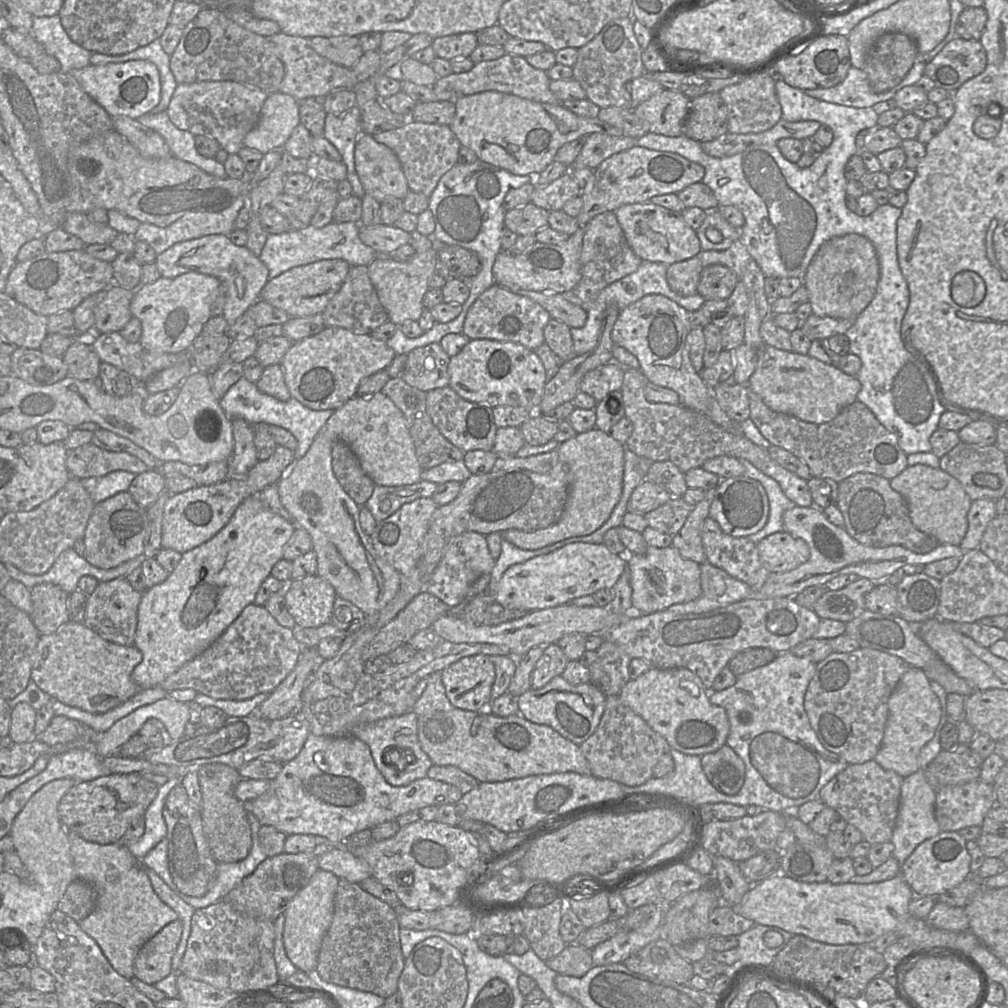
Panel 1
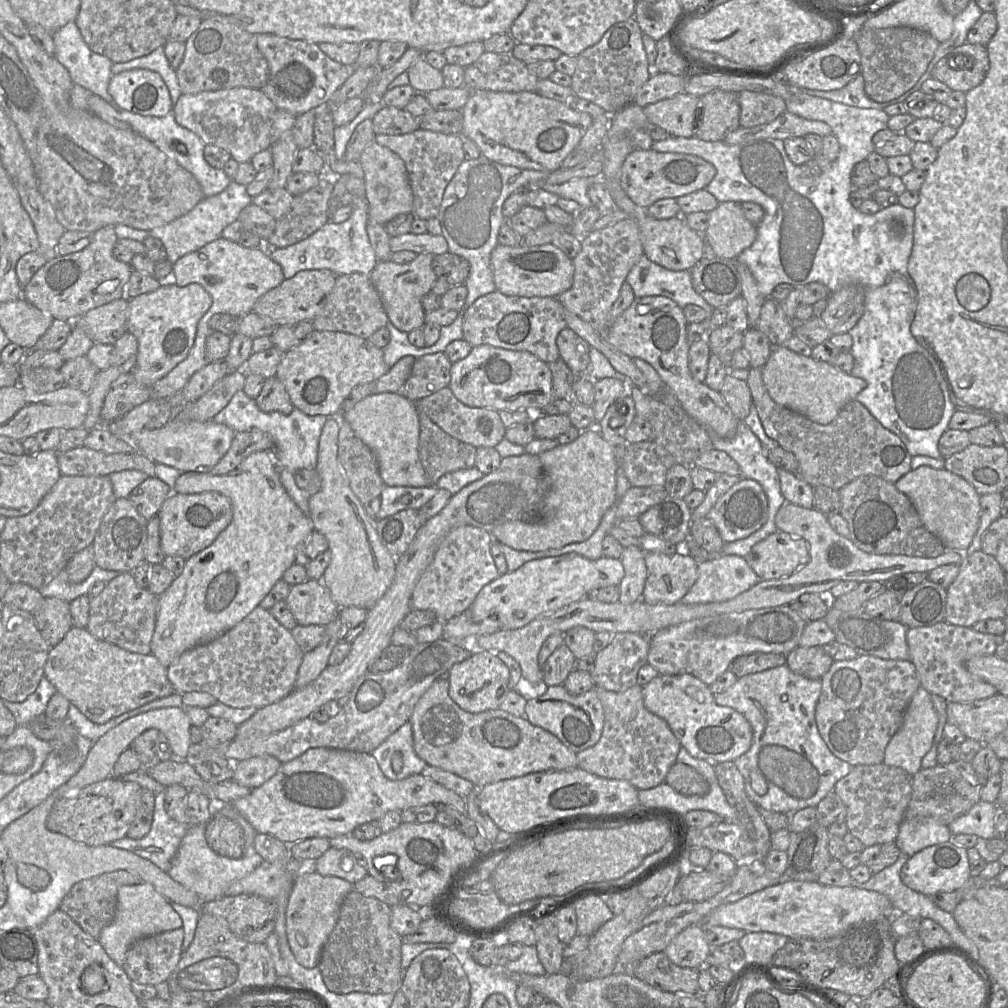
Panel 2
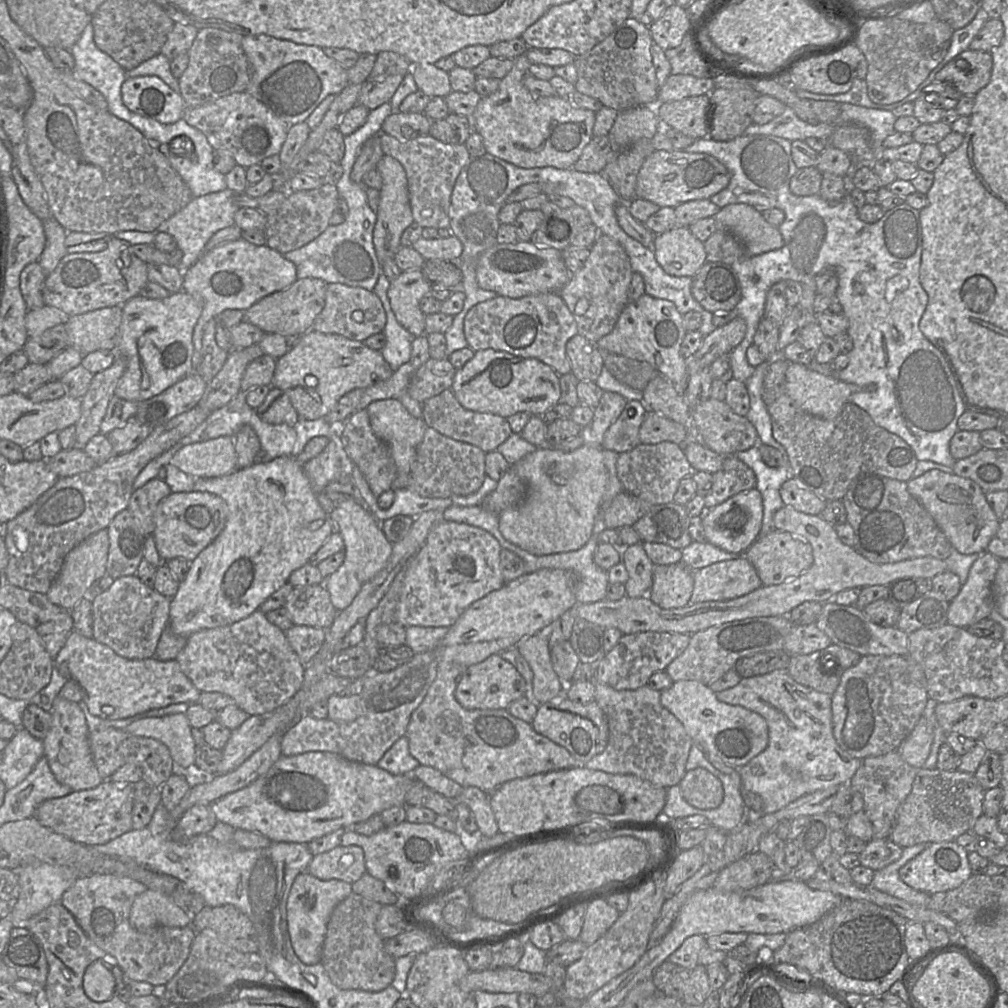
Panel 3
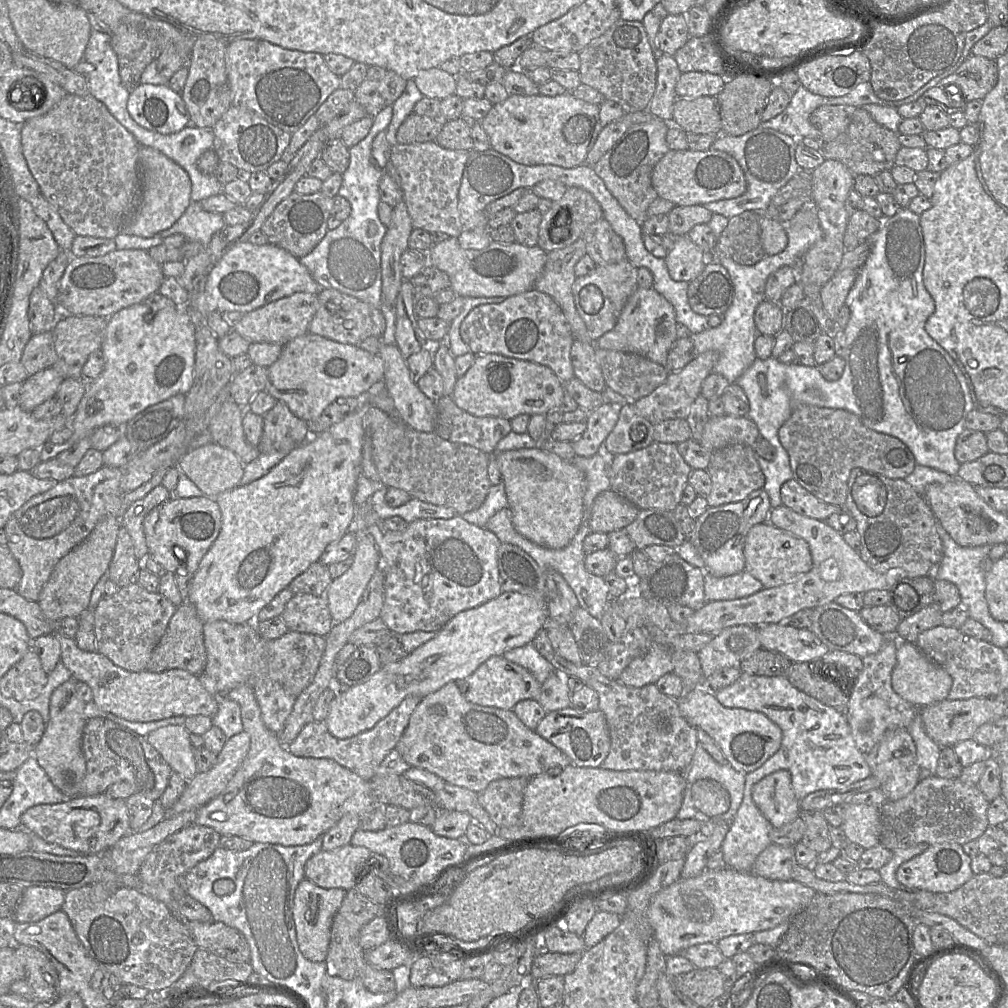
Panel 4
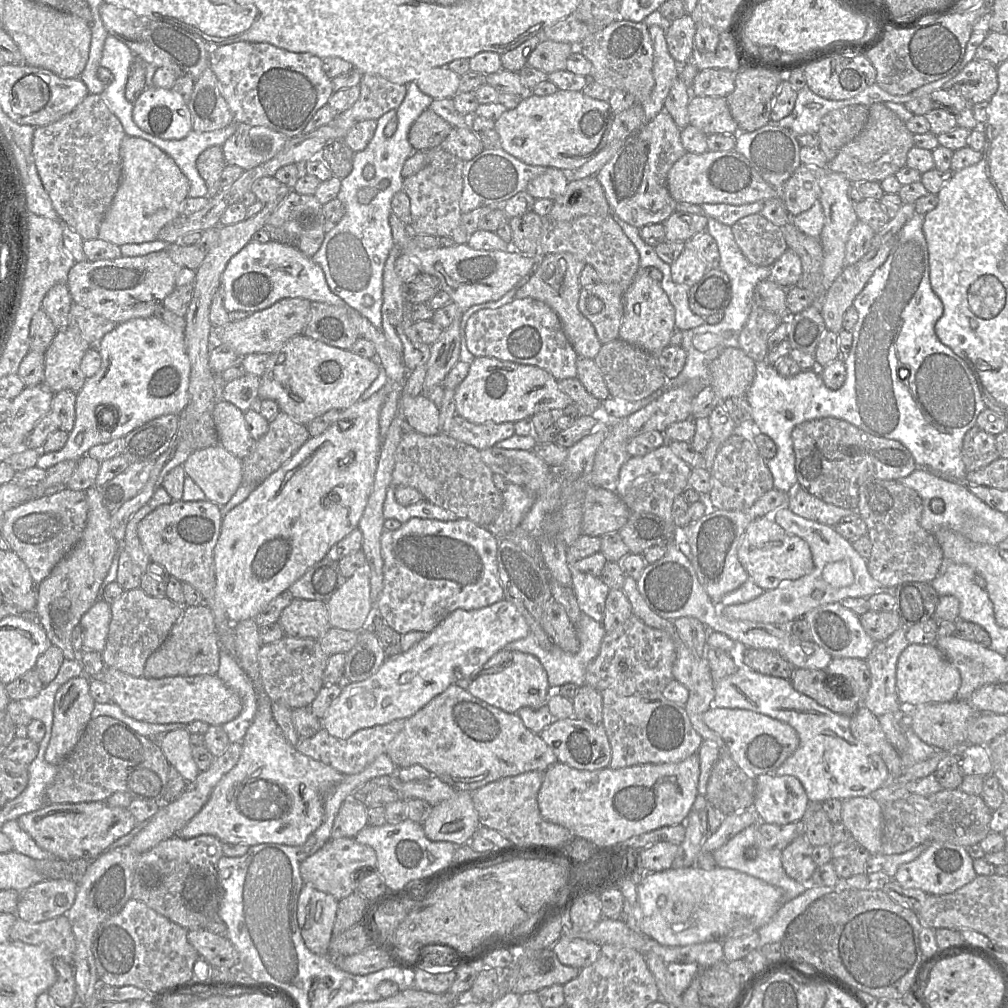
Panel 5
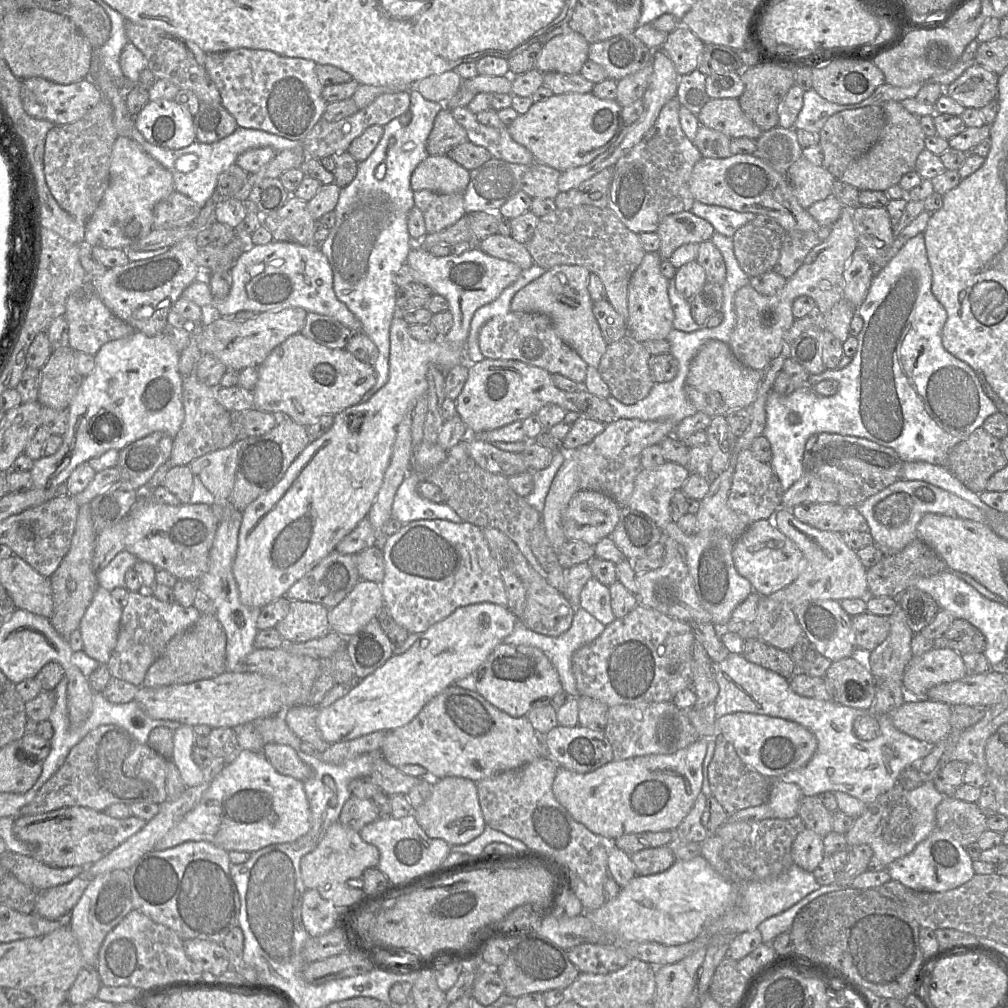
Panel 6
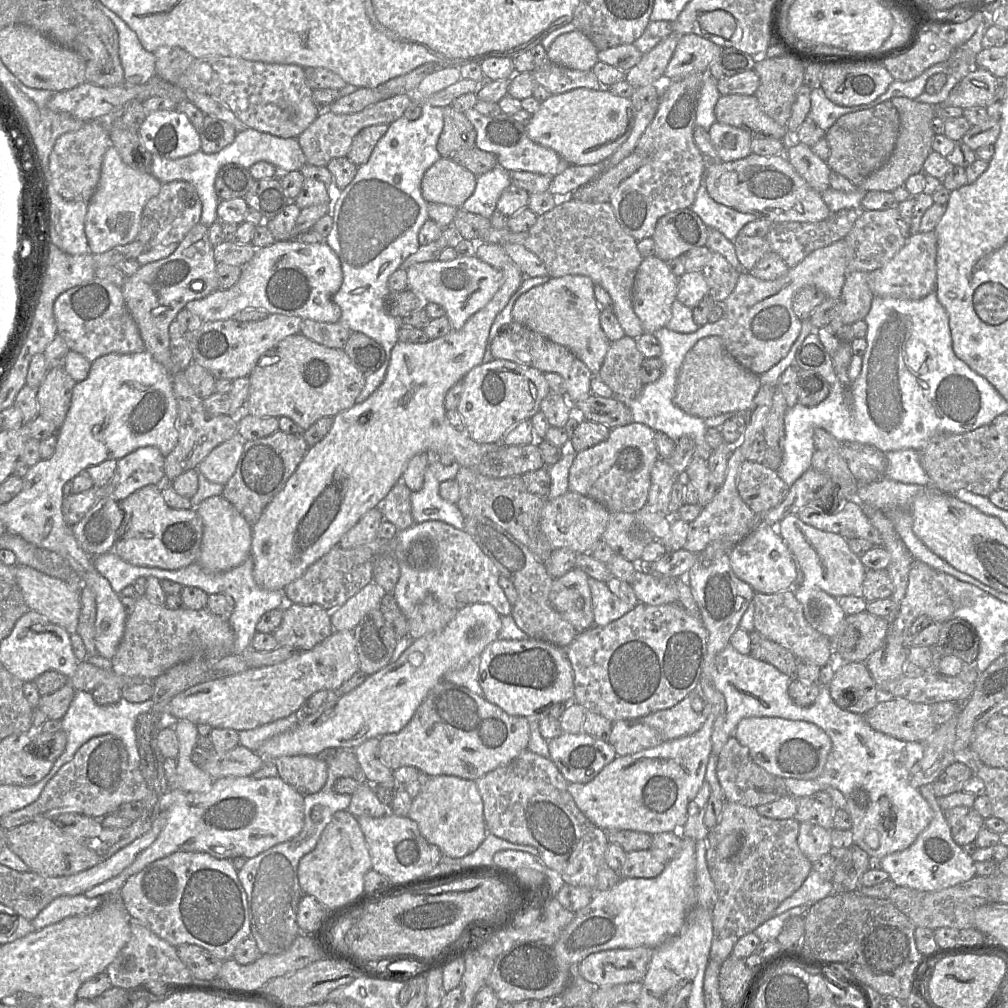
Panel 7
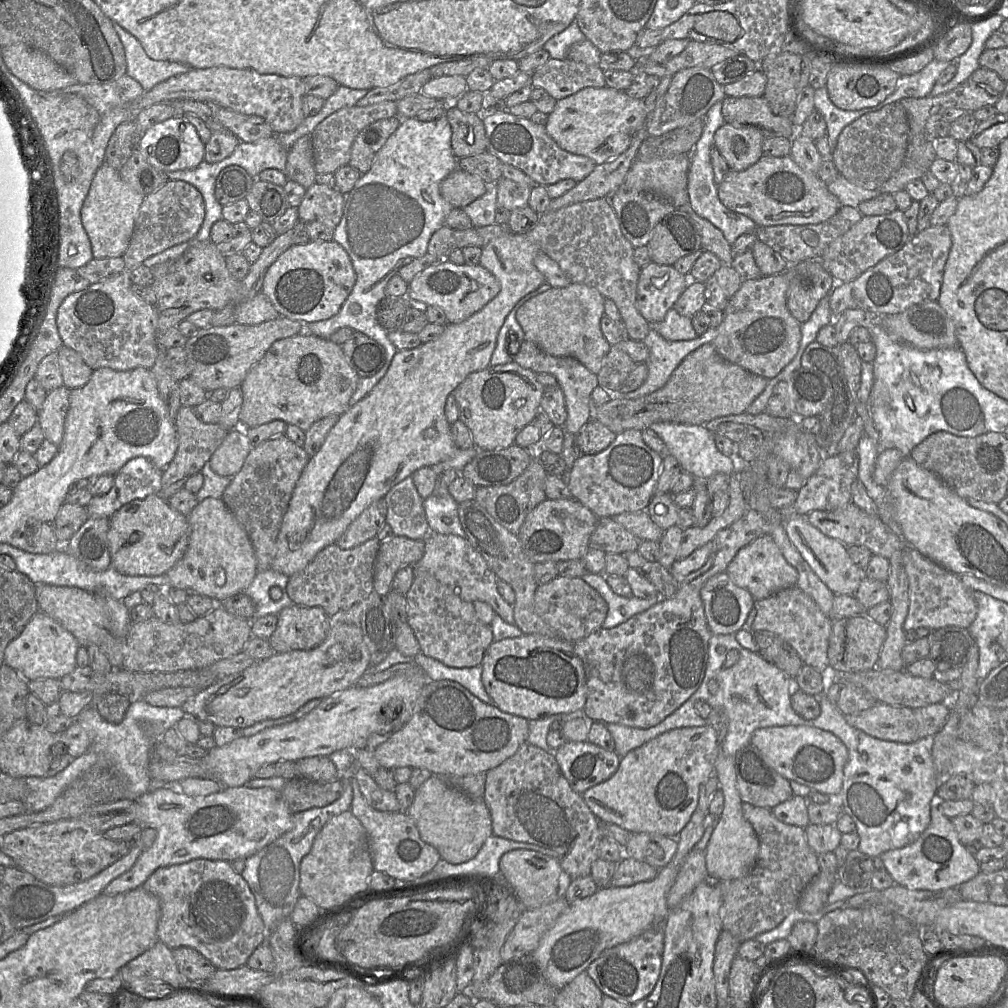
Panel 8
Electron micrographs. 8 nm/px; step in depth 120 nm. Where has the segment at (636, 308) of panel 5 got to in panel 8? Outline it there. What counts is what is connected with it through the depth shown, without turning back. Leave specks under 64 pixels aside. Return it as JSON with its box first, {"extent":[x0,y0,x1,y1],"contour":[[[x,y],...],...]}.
{"extent":[636,262,690,323],"contour":[[[650,262],[641,268],[636,306],[648,323],[662,321],[688,286],[690,274],[681,274],[673,265]]]}

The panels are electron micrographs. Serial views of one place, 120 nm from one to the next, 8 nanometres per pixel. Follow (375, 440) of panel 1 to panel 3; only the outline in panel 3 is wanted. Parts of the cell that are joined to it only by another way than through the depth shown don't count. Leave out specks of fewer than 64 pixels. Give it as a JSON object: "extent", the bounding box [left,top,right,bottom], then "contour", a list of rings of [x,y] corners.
{"extent":[366,399,427,489],"contour":[[[399,399],[374,401],[368,405],[366,411],[374,434],[388,445],[396,465],[397,473],[391,489],[406,488],[410,483],[411,466],[416,458],[416,448],[423,439],[427,425],[422,418],[412,416]]]}

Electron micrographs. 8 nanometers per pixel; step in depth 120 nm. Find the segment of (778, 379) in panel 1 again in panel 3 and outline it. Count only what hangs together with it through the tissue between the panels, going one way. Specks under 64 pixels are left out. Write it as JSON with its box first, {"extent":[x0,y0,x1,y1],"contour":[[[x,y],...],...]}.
{"extent":[786,363,876,420],"contour":[[[789,363],[786,370],[786,390],[797,407],[803,411],[824,420],[835,419],[842,411],[850,396],[858,391],[874,391],[876,384],[870,383],[864,387],[846,383],[831,376],[826,376],[811,370],[806,365]]]}

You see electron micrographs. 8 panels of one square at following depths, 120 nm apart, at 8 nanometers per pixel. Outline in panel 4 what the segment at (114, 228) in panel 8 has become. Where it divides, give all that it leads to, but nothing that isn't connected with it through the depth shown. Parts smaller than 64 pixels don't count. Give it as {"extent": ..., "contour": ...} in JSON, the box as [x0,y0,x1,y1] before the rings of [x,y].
{"extent":[122,145,191,238],"contour":[[[140,145],[138,163],[141,179],[140,203],[131,211],[122,234],[149,238],[171,227],[191,203],[191,180],[180,165],[149,146]]]}

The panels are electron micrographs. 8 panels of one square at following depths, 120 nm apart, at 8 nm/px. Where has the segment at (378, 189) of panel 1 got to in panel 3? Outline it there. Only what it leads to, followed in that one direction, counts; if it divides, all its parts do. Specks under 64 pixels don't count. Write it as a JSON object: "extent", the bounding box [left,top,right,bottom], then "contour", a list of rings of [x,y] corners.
{"extent":[373,155,413,264],"contour":[[[385,155],[377,163],[376,170],[382,177],[382,187],[379,191],[380,200],[376,214],[376,224],[373,231],[374,249],[381,264],[384,260],[394,259],[396,252],[401,247],[401,235],[413,223],[406,173],[403,166],[395,158]]]}

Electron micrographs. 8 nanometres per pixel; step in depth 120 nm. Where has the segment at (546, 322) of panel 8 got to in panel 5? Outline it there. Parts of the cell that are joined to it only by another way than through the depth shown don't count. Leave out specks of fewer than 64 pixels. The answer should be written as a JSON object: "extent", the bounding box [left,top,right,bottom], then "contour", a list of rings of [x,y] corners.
{"extent":[515,252,602,359],"contour":[[[563,252],[540,256],[529,280],[517,290],[515,298],[532,298],[547,304],[558,315],[563,331],[579,357],[594,359],[602,346],[594,326],[580,312],[580,274],[586,263],[575,255]]]}

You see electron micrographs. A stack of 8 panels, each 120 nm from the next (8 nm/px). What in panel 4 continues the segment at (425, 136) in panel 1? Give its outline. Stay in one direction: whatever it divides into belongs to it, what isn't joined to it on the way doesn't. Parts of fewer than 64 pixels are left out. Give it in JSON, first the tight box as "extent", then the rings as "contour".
{"extent":[390,141,468,238],"contour":[[[436,141],[400,144],[390,149],[390,162],[400,176],[400,188],[412,227],[458,238],[464,231],[458,211],[458,191],[468,151],[441,147]]]}

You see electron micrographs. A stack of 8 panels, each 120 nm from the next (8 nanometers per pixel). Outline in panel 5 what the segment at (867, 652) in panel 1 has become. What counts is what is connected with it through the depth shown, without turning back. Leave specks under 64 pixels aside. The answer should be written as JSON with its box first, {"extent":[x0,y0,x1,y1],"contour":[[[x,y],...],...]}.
{"extent":[862,626,910,717],"contour":[[[901,626],[889,638],[877,642],[865,660],[871,673],[871,684],[862,706],[876,717],[902,709],[896,690],[896,674],[898,659],[910,644],[906,631]]]}

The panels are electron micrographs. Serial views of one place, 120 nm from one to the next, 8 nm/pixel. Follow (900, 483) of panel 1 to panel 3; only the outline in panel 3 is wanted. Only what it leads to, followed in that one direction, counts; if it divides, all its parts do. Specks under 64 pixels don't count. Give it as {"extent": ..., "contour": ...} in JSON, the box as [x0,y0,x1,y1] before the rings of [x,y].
{"extent":[907,469,1000,555],"contour":[[[933,469],[907,481],[907,489],[932,516],[952,548],[964,555],[987,551],[1000,519],[988,504],[986,493],[974,481]]]}

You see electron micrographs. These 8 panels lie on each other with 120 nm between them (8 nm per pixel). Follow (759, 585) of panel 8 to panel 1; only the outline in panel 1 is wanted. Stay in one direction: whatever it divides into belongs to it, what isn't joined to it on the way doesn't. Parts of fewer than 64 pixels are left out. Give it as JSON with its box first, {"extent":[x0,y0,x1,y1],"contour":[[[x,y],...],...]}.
{"extent":[756,531,810,573],"contour":[[[786,531],[770,534],[756,546],[762,565],[770,573],[791,571],[810,557],[807,543]]]}

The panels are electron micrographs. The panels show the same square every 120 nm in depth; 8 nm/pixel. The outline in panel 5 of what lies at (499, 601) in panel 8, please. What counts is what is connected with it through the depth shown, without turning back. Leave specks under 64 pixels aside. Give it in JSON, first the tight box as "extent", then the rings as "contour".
{"extent":[375,517,504,633],"contour":[[[414,517],[396,530],[383,530],[380,538],[383,557],[383,588],[375,603],[376,614],[398,633],[431,632],[447,615],[456,609],[466,611],[490,606],[504,599],[499,579],[498,538],[468,519],[453,521]]]}

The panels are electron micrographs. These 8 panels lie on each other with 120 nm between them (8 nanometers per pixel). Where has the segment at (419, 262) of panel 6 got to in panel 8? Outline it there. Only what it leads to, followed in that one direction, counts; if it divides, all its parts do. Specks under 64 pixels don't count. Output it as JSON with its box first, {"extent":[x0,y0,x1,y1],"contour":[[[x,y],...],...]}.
{"extent":[407,259,499,324],"contour":[[[444,259],[424,269],[412,279],[408,286],[407,298],[412,304],[419,306],[440,307],[447,317],[447,324],[457,324],[481,310],[499,291],[499,281],[479,263],[458,265]]]}

